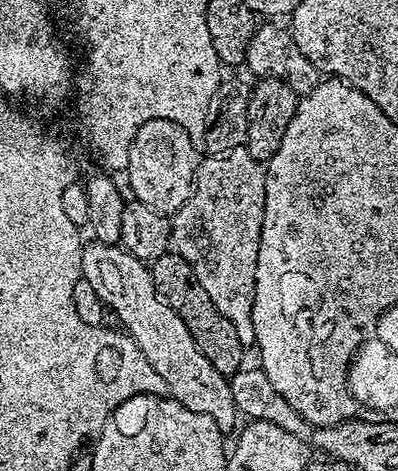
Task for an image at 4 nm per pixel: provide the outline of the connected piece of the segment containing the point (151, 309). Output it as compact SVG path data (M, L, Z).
M97 251L97 260L99 261L97 263L95 293L101 291L100 298L105 295L103 302L109 299L108 303L105 304L106 308L113 303L109 309L112 318L114 316L122 323L118 324L137 342L139 349L147 357L147 361L151 361L151 365L159 373L159 377L163 377L163 385L167 385L170 399L185 406L191 413L209 417L220 431L229 433L229 430L236 425L237 419L239 419L236 403L232 399L230 380L207 361L207 357L201 352L199 345L195 345L195 337L191 337L187 325L183 325L183 321L175 313L175 309L171 309L171 305L167 305L159 297L153 284L152 270L133 255L130 259L105 259L105 251Z

